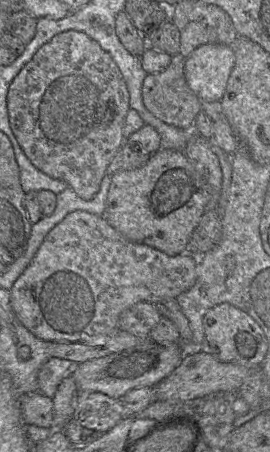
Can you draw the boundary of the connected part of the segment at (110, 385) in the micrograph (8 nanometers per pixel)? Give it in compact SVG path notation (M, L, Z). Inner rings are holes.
M148 339L119 353L77 364L71 375L79 393L100 392L120 399L132 389L155 387L179 365L183 356L184 348L181 342L160 345Z

